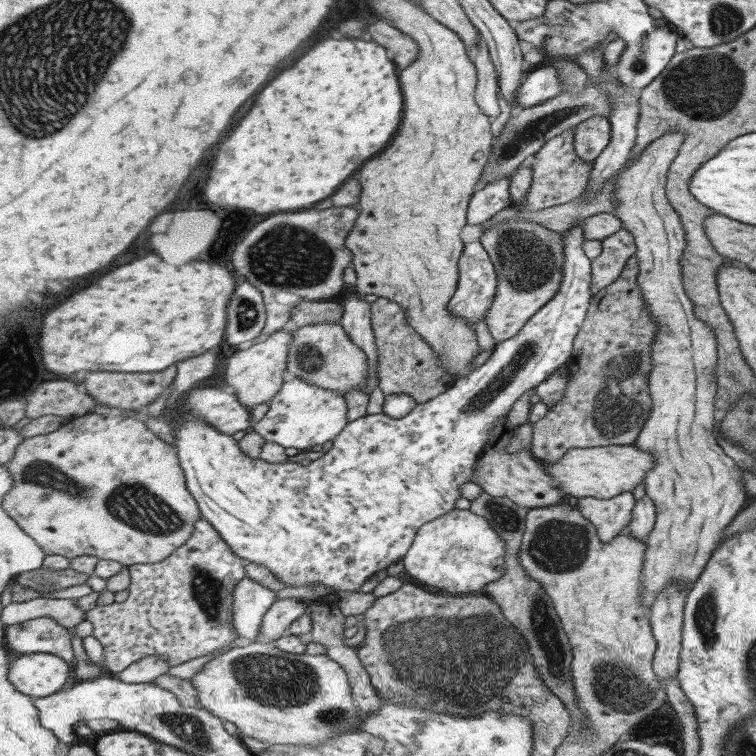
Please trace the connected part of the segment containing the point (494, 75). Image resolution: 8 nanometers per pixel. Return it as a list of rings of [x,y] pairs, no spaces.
[[[483,38],[479,40],[473,59],[478,69],[479,83],[476,91],[479,106],[483,108],[483,112],[487,116],[492,119],[497,118],[497,116],[501,116],[501,108],[499,108],[500,83],[498,68],[490,56],[488,42]]]

